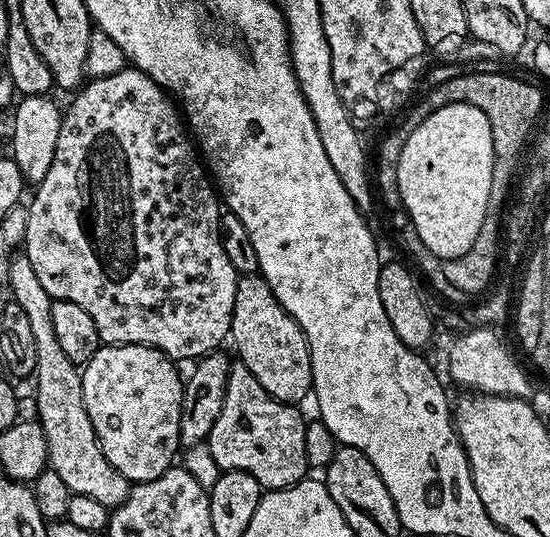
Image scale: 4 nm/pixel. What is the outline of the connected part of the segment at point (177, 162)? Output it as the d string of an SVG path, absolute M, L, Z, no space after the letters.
M129 65L120 73L112 73L110 77L91 78L71 99L74 100L71 101L70 108L62 111L62 124L60 135L56 137L56 157L52 157L52 169L48 169L48 177L37 184L35 191L38 192L35 193L34 200L28 203L26 213L24 253L28 261L32 261L32 269L36 269L36 278L40 285L44 285L51 299L63 299L80 305L80 309L84 309L84 313L92 317L92 322L96 324L96 333L103 344L142 343L155 347L174 361L197 361L203 355L219 350L230 334L236 285L240 276L224 253L218 228L224 214L219 192L207 168L200 162L199 152L188 134L187 124L175 100L160 85L156 85L152 77Z

